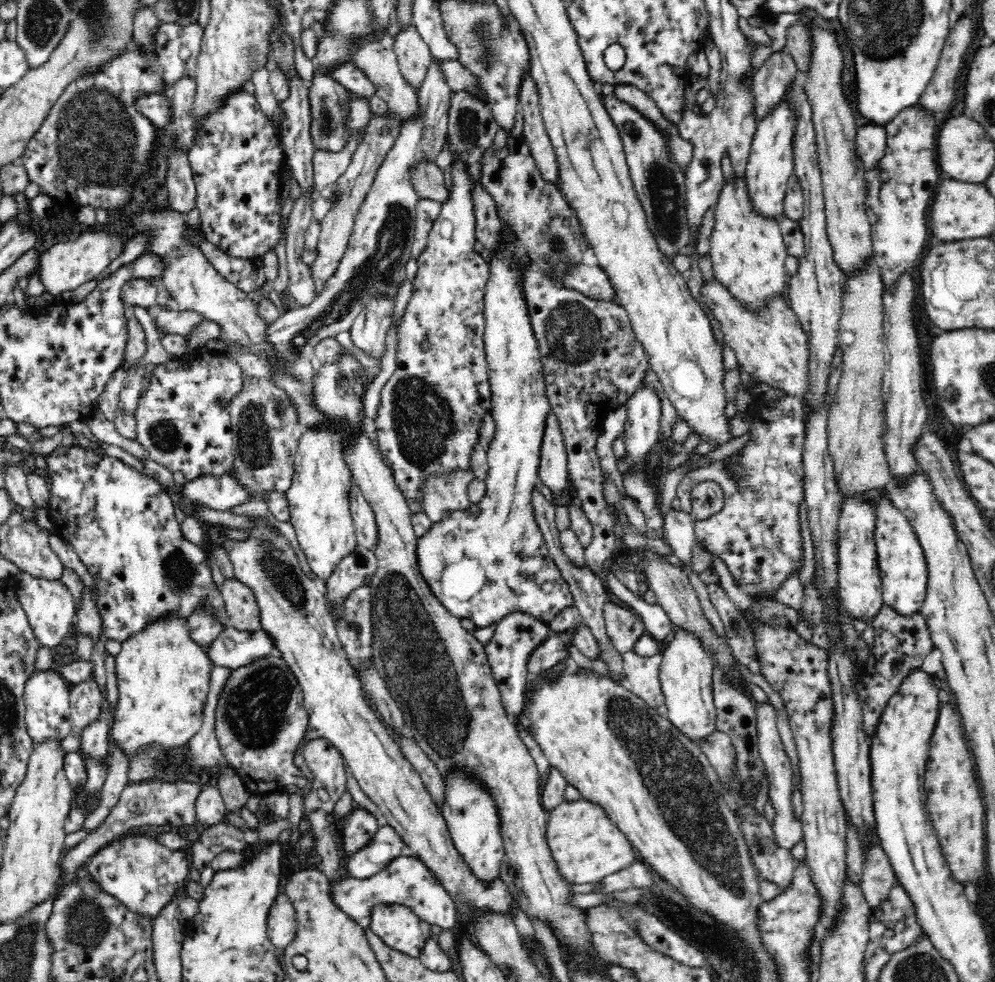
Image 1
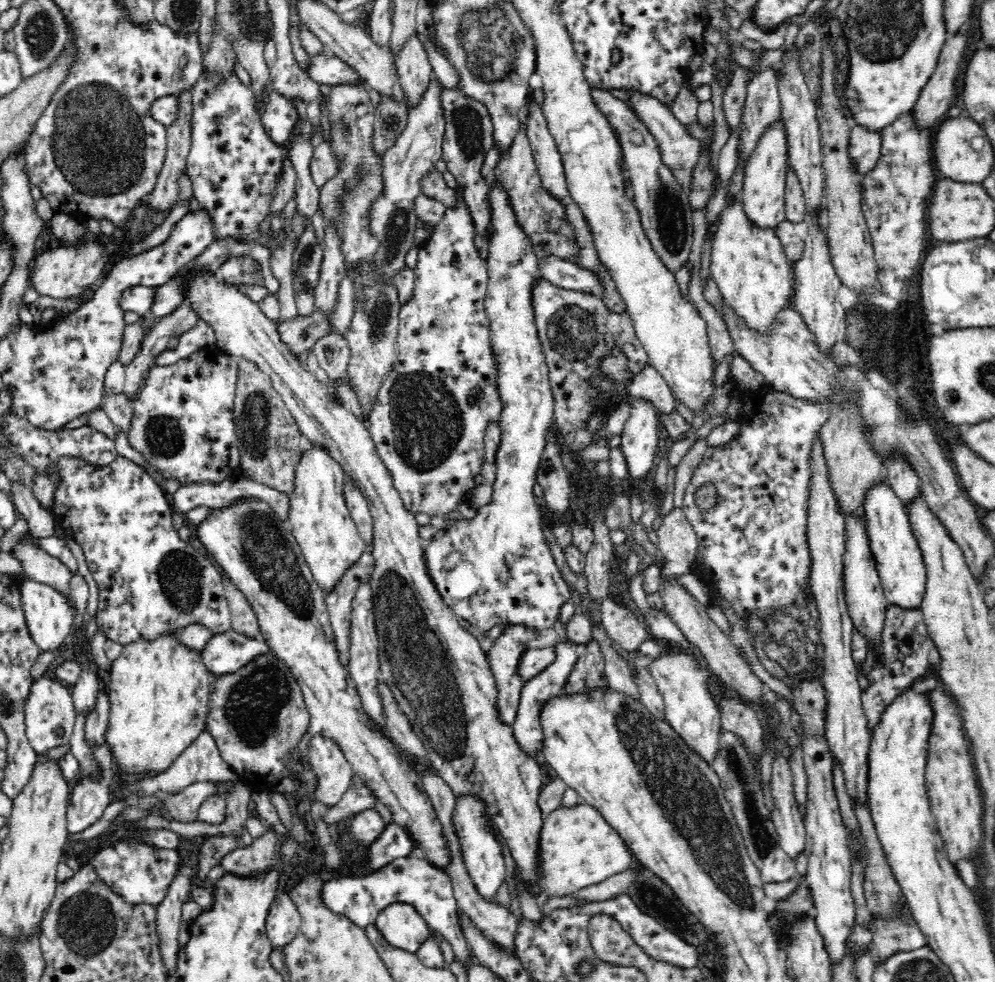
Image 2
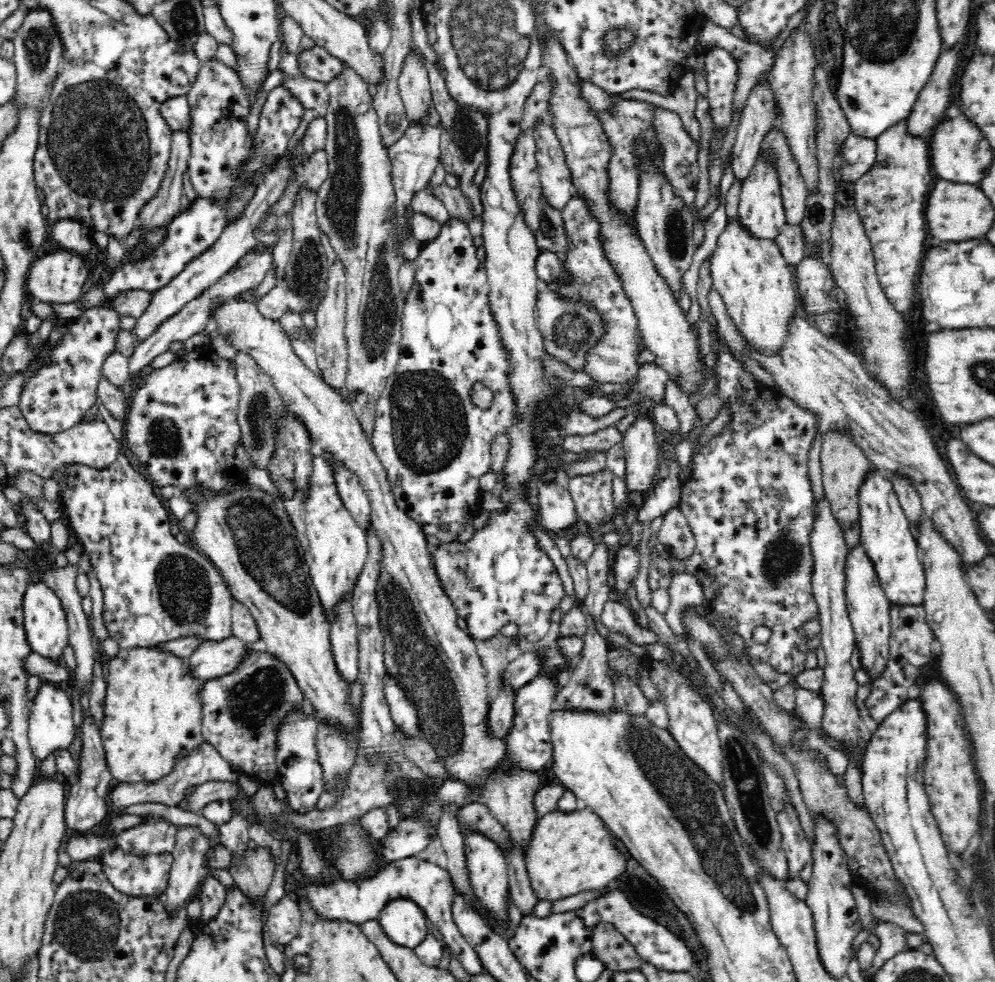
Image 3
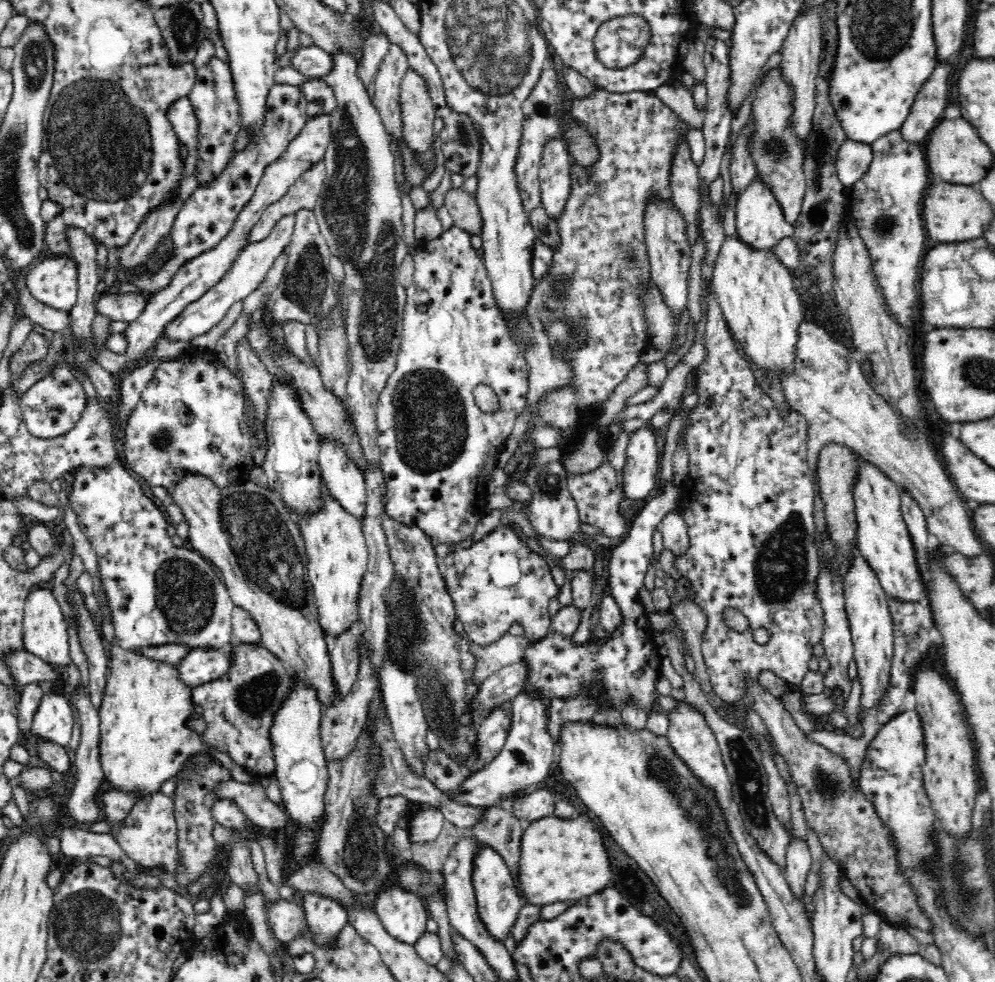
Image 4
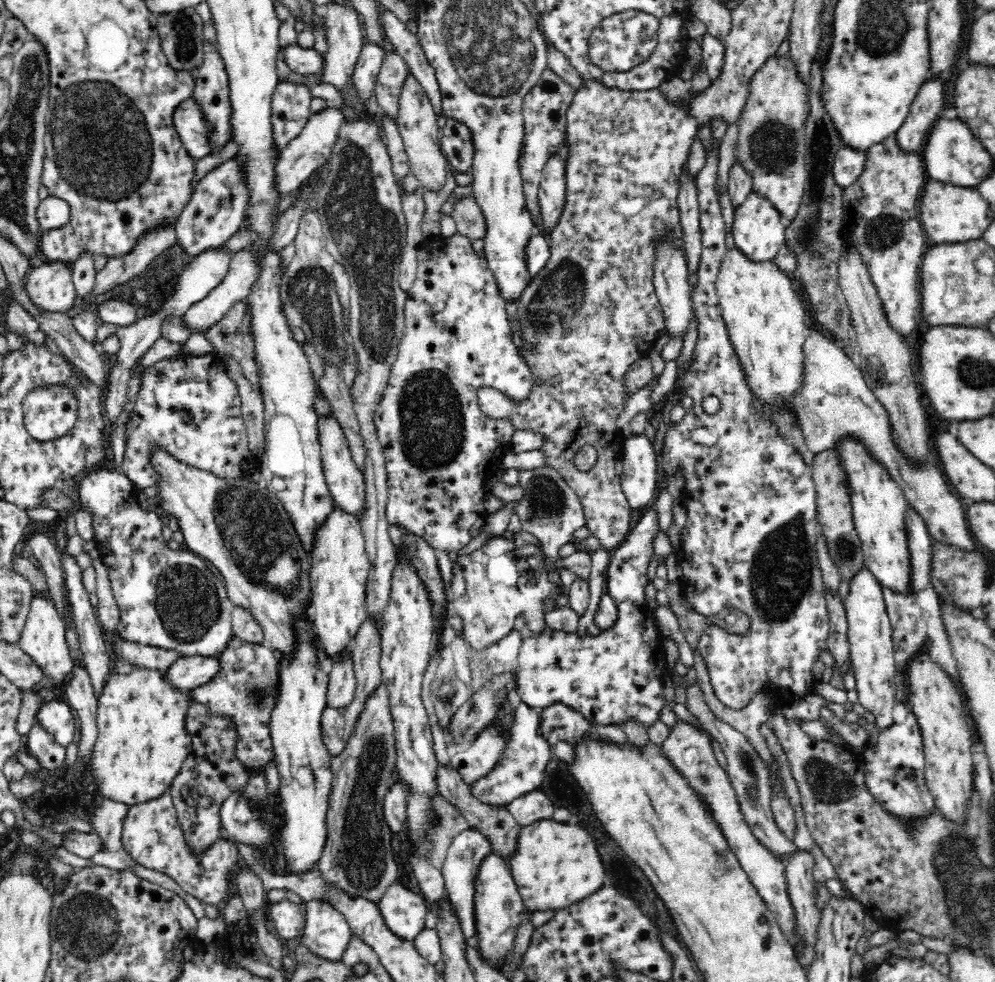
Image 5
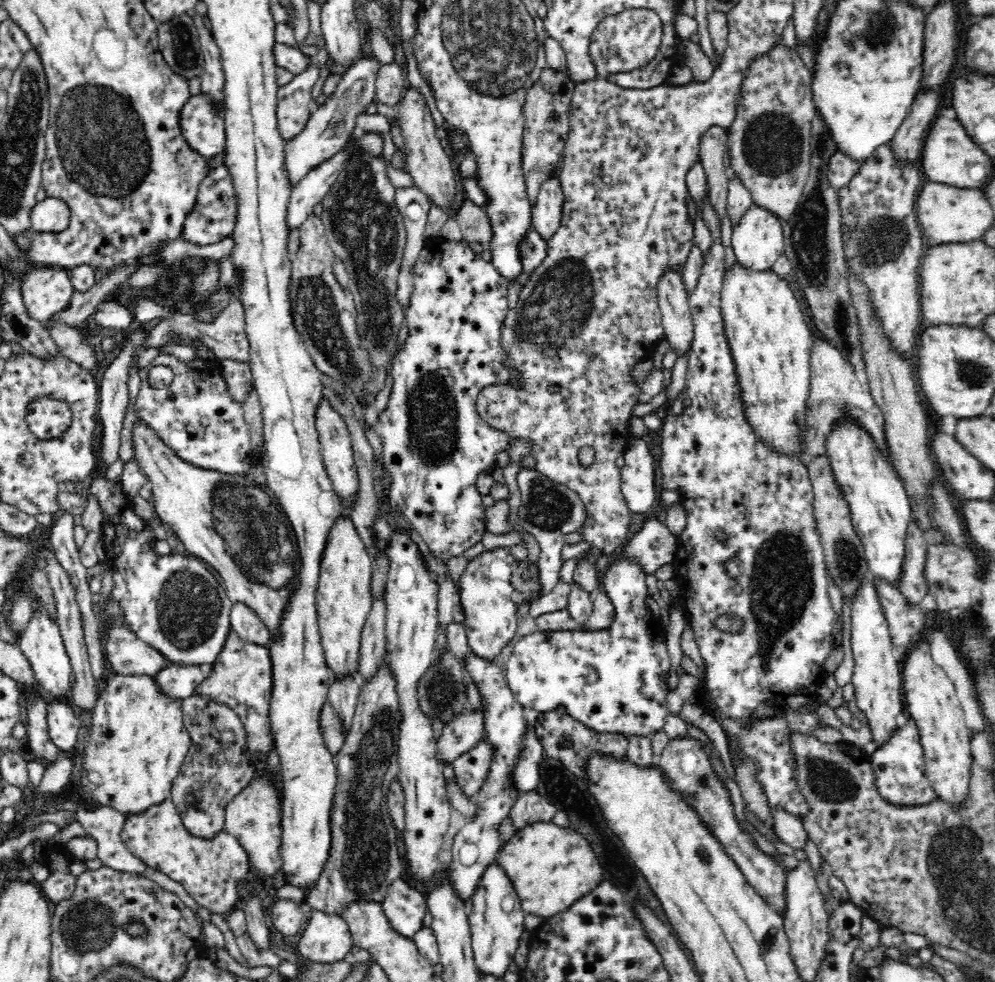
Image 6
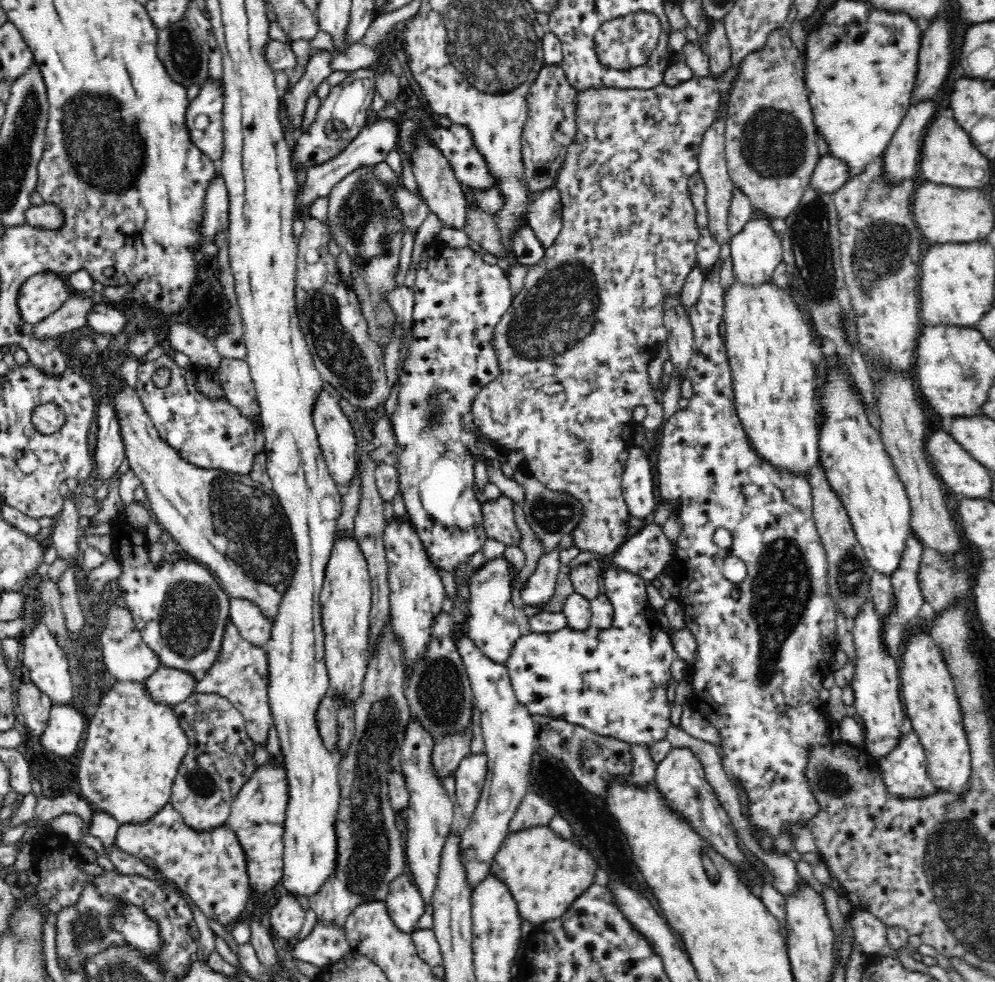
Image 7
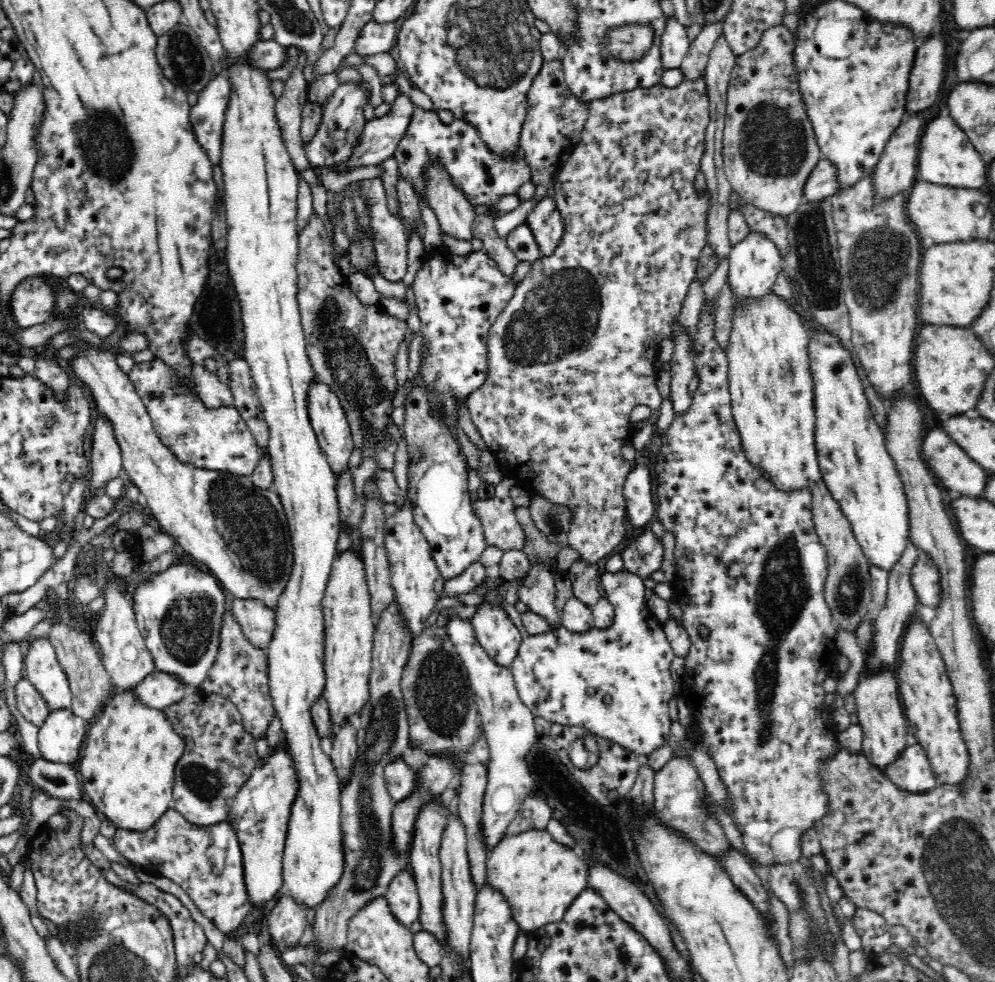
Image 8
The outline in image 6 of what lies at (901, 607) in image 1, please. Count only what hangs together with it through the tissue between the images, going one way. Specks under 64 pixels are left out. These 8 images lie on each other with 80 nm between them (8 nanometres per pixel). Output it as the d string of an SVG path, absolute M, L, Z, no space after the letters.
M840 422L828 439L828 450L826 453L832 459L832 469L842 487L844 497L849 502L851 521L856 534L862 541L866 563L874 578L882 580L894 587L901 586L903 571L905 570L905 538L908 521L911 519L912 508L910 506L909 494L906 492L904 482L897 477L892 464L881 456L871 438L859 426L851 422Z

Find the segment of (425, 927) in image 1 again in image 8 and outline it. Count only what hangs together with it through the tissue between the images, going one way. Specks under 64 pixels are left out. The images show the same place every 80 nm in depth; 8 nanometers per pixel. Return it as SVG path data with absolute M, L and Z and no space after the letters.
M406 869L393 878L384 897L399 924L408 927L419 921L420 897L417 885L412 874Z

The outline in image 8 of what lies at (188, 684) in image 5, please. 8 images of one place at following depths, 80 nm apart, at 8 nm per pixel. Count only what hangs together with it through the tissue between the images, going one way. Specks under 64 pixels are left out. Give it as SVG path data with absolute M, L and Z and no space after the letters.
M156 670L134 687L134 691L143 704L165 710L168 706L179 704L191 688L182 677Z

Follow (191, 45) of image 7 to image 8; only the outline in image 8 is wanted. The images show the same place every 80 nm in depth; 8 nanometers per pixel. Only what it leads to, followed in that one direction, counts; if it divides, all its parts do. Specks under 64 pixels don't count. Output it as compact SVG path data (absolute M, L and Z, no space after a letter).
M185 21L174 25L164 34L158 35L155 53L158 62L162 65L162 70L166 78L174 83L175 86L182 88L187 94L190 92L198 94L206 87L206 84L210 80L216 77L213 71L212 59L202 46L200 46L194 29Z

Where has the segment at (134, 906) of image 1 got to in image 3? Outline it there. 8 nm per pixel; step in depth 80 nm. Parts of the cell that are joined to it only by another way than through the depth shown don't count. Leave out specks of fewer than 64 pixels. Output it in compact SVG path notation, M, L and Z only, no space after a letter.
M110 850L96 858L104 876L119 893L127 897L163 897L169 881L173 862L173 852L164 854L131 854L129 851Z

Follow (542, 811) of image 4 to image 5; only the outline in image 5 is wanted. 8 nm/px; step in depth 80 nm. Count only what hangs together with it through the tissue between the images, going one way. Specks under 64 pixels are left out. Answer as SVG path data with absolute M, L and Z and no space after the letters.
M540 788L515 798L506 807L523 827L537 820L552 819L555 809L552 800Z

